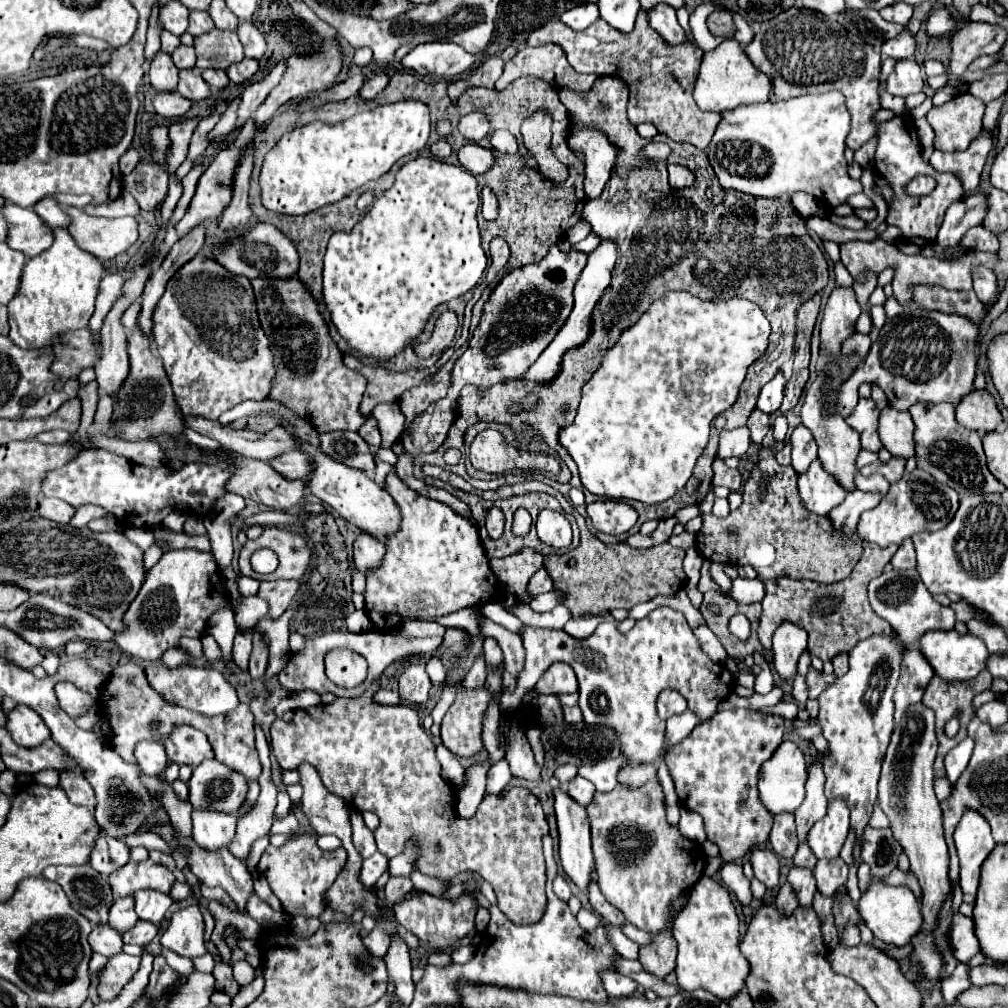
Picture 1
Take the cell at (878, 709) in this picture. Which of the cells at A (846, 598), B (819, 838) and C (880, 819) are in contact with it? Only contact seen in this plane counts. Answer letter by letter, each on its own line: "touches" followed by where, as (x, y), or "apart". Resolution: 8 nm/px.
A: touches (868, 636)
B: touches (847, 807)
C: touches (871, 812)

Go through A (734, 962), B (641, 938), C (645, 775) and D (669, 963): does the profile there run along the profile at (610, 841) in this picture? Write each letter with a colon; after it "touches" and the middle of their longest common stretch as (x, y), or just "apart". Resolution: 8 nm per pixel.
A: touches (694, 886)
B: touches (639, 928)
C: touches (638, 786)
D: touches (661, 933)

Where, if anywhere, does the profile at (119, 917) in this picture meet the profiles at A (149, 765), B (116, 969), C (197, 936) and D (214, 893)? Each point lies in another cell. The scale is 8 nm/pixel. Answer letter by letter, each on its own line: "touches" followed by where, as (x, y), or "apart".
A: apart
B: apart
C: apart
D: apart

